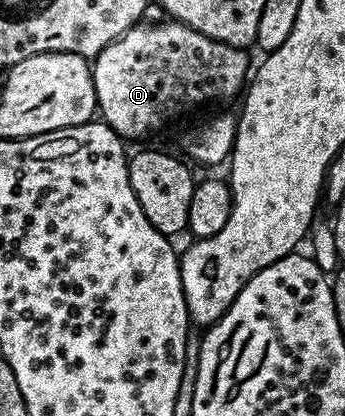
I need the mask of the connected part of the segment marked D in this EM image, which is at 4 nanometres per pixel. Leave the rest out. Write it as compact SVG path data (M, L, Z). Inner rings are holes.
M164 19L157 25L138 23L134 25L133 28L126 31L119 39L115 39L107 47L103 47L103 51L99 51L97 57L92 58L91 68L93 71L93 82L95 83L95 95L97 96L97 107L100 120L110 125L122 139L128 139L130 142L132 142L131 140L141 141L144 137L149 137L152 133L159 132L168 121L173 121L176 117L183 116L185 109L191 108L192 105L209 105L212 101L229 101L237 92L238 96L238 94L246 88L247 78L251 73L251 65L249 69L249 57L247 54L248 52L246 52L245 49L236 49L234 45L219 43L215 39L211 39L207 35L203 35L191 27L187 27L182 21Z

